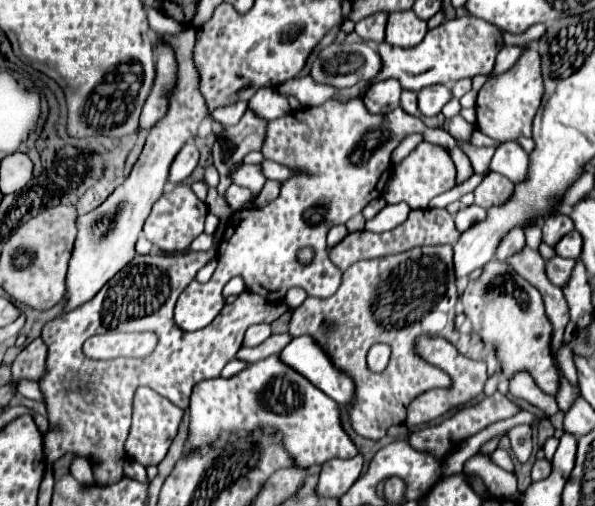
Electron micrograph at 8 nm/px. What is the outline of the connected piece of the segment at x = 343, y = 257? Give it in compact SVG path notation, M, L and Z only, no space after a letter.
M423 209L423 211L411 211L409 219L385 233L371 233L371 231L355 231L349 233L339 245L335 245L329 253L329 259L333 261L333 265L337 265L341 271L345 271L347 267L351 267L357 261L363 259L379 259L379 257L387 257L387 255L395 255L419 245L453 245L459 239L459 231L455 229L453 217L447 213L447 209Z

